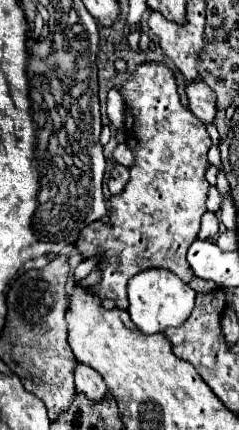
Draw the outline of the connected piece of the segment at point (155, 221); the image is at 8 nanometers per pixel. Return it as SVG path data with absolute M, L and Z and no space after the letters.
M143 63L135 69L135 73L121 85L121 95L127 105L125 111L125 143L135 153L135 165L131 167L131 179L125 185L125 189L119 195L113 195L109 199L109 221L111 227L102 221L95 221L81 230L75 242L79 253L83 257L91 257L95 253L103 251L103 257L99 261L101 265L101 283L89 287L95 295L101 299L113 299L119 309L127 309L127 281L151 267L161 267L173 271L181 281L189 283L193 277L193 269L189 267L185 255L189 245L195 241L201 217L207 211L205 199L209 181L205 179L205 167L207 167L207 151L211 147L211 137L205 129L205 125L187 109L181 105L177 83L173 71L165 63Z

